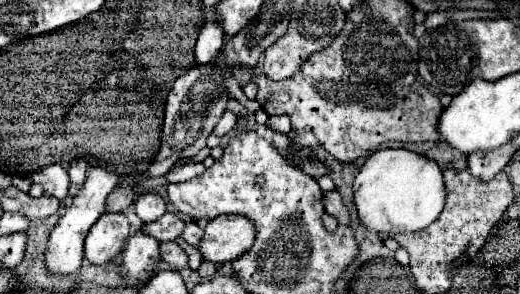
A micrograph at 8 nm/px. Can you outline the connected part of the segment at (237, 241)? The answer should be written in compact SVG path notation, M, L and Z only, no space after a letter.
M225 214L209 220L199 252L209 262L231 262L253 246L255 228L245 216Z

